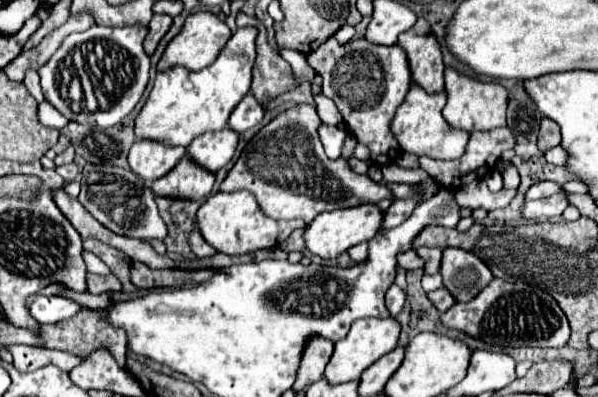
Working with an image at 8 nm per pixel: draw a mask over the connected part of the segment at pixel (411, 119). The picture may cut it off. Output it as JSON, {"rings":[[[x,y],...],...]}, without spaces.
{"rings":[[[411,86],[407,98],[403,104],[397,108],[395,120],[393,120],[393,134],[397,134],[397,140],[401,142],[401,148],[405,152],[413,152],[417,156],[429,156],[429,158],[439,158],[439,160],[455,160],[461,158],[465,152],[465,146],[469,142],[469,132],[465,130],[455,130],[449,126],[441,114],[445,106],[447,94],[445,90],[439,94],[427,94],[421,90],[421,86]]]}

